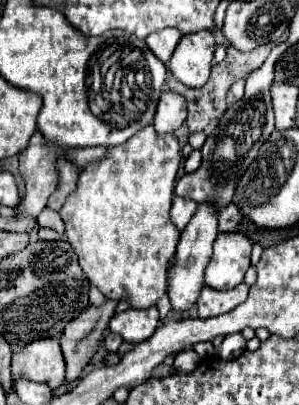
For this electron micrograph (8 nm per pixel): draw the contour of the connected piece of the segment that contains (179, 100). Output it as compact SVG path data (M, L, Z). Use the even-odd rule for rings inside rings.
M163 91L159 105L157 105L157 113L155 113L155 121L153 127L159 135L167 135L167 133L175 133L187 119L187 105L185 99L181 95Z

